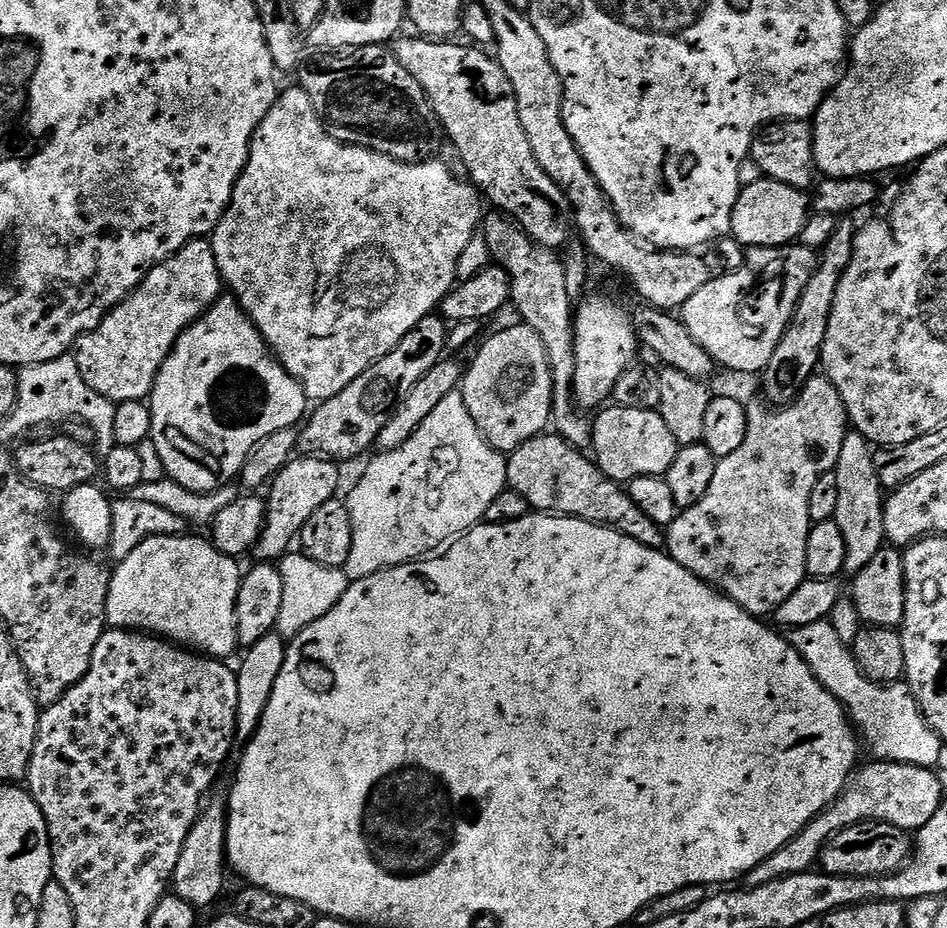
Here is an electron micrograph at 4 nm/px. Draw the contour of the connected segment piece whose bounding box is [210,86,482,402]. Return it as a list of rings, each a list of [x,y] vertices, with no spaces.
[[[293,86],[279,93],[274,102],[274,106],[270,110],[270,114],[266,114],[266,118],[262,118],[262,122],[258,126],[258,130],[252,136],[252,145],[250,146],[250,154],[246,166],[242,170],[242,174],[238,178],[238,182],[234,186],[234,194],[232,200],[228,203],[228,208],[224,211],[224,216],[218,222],[218,226],[210,237],[212,242],[212,249],[214,250],[214,258],[218,262],[218,270],[220,271],[221,281],[230,287],[231,295],[236,297],[240,307],[256,324],[256,328],[264,335],[264,340],[267,342],[269,348],[272,349],[275,357],[280,364],[295,380],[302,386],[302,390],[306,393],[309,401],[323,402],[334,398],[338,394],[342,394],[342,390],[346,390],[346,386],[350,386],[350,382],[354,382],[354,378],[360,375],[370,367],[371,364],[377,364],[386,354],[390,354],[390,350],[394,350],[402,342],[402,338],[406,338],[406,334],[410,334],[410,330],[414,330],[414,326],[418,326],[418,322],[422,322],[422,318],[433,315],[439,309],[440,303],[444,301],[448,293],[452,291],[454,285],[457,283],[458,275],[456,271],[460,268],[460,259],[464,256],[464,251],[472,244],[472,239],[477,239],[478,229],[482,224],[482,211],[480,212],[480,204],[482,205],[482,196],[475,184],[469,182],[467,179],[459,180],[446,165],[440,161],[440,158],[433,158],[431,160],[422,160],[419,164],[407,164],[401,160],[394,159],[393,156],[387,156],[381,152],[375,152],[369,148],[360,148],[357,144],[344,144],[341,140],[336,140],[327,128],[324,126],[324,121],[314,110],[314,106],[310,102],[310,94],[306,94],[306,90],[299,86]]]

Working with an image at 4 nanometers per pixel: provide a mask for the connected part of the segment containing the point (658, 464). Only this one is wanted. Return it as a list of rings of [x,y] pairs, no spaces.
[[[608,407],[599,413],[600,417],[592,420],[590,452],[596,465],[617,482],[627,482],[639,476],[667,477],[678,445],[666,422],[662,422],[659,411]]]

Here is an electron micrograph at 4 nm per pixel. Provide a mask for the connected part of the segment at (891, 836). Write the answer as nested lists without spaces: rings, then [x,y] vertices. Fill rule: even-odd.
[[[868,820],[831,836],[820,851],[818,868],[825,876],[889,876],[908,863],[913,847],[909,833],[901,828]]]

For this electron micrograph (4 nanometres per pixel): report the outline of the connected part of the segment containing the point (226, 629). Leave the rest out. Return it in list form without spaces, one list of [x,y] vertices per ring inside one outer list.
[[[154,534],[142,542],[129,556],[119,561],[112,572],[110,590],[106,598],[108,624],[145,634],[155,634],[177,646],[183,646],[209,658],[229,658],[241,647],[238,638],[236,607],[242,581],[242,568],[231,556],[216,549],[211,539],[185,534],[170,536]]]

